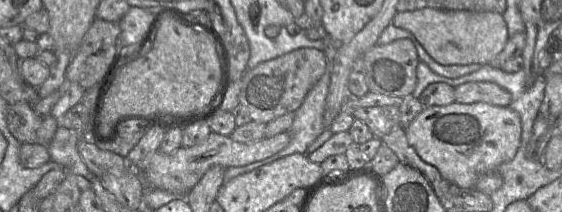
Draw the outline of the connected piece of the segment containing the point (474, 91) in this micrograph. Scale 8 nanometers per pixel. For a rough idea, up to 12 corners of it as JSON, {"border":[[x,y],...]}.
{"border":[[493,82],[455,88],[455,101],[507,107],[511,94]]}

